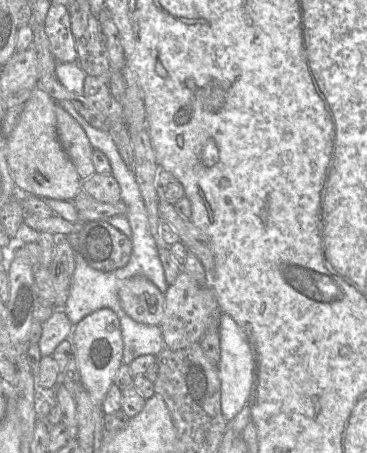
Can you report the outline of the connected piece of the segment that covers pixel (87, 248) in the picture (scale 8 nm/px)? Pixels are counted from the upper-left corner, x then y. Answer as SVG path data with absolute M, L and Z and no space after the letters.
M106 220L92 221L81 224L79 252L92 268L112 272L129 262L132 241Z

